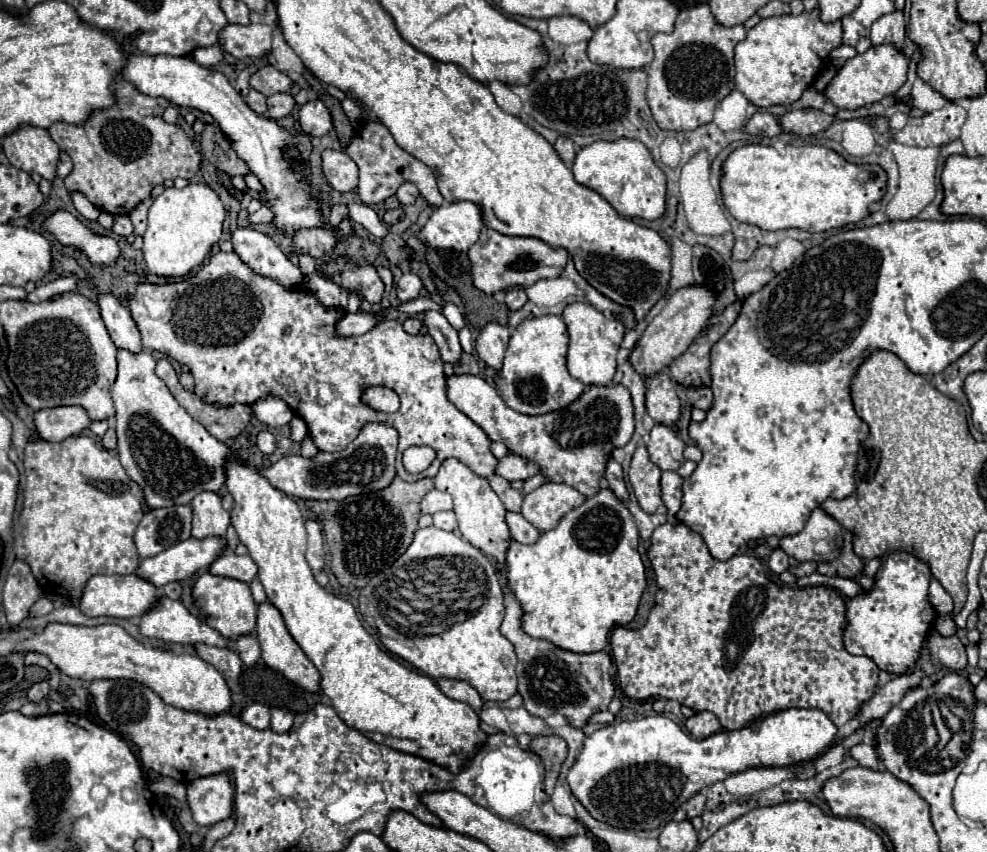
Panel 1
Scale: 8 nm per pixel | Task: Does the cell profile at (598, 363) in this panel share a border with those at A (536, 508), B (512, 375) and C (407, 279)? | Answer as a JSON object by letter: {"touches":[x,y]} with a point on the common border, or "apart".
{"A":"apart","B":{"touches":[566,354]},"C":"apart"}

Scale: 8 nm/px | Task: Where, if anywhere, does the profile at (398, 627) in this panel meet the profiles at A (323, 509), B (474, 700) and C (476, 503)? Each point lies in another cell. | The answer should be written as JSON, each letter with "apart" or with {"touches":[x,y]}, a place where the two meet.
{"A":{"touches":[392,564]},"B":{"touches":[469,684]},"C":{"touches":[476,547]}}

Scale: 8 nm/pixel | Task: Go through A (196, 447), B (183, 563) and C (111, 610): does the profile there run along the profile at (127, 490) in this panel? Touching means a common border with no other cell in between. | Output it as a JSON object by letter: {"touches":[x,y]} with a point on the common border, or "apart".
{"A":{"touches":[131,477]},"B":{"touches":[137,565]},"C":{"touches":[101,574]}}

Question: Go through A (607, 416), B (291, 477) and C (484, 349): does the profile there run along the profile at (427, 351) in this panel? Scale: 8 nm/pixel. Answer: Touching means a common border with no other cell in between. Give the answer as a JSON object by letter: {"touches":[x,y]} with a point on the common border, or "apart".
{"A":{"touches":[464,412]},"B":{"touches":[359,433]},"C":"apart"}

